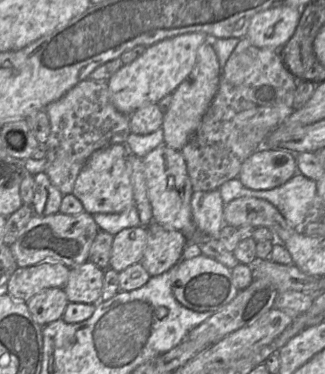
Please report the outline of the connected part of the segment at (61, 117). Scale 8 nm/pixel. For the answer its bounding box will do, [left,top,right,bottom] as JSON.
[44,79,131,194]

